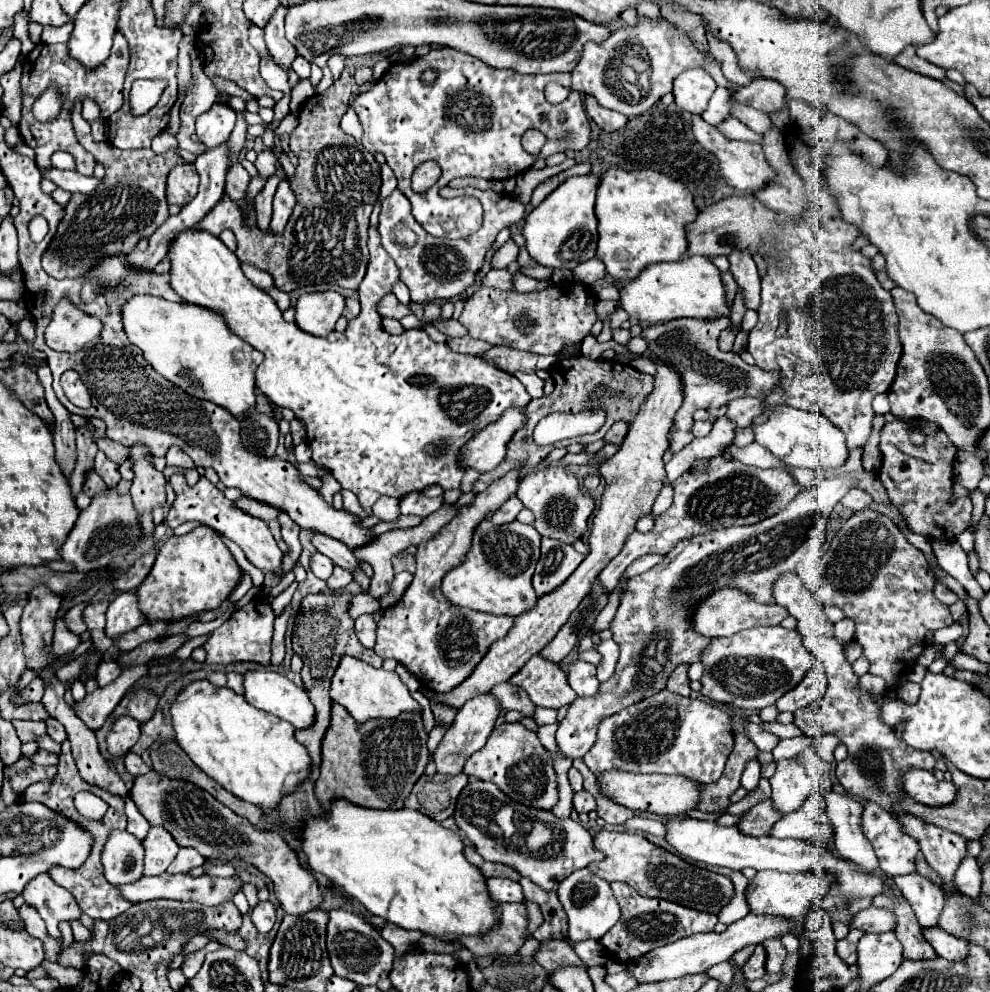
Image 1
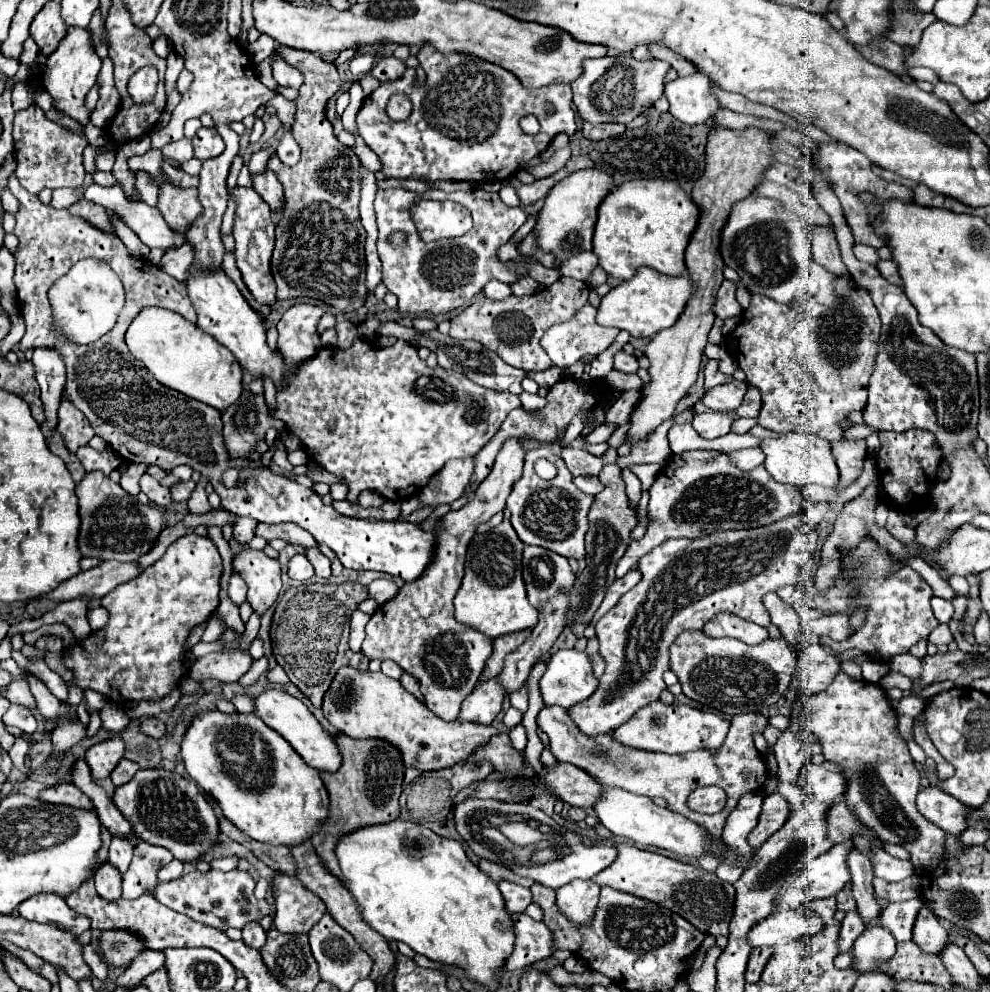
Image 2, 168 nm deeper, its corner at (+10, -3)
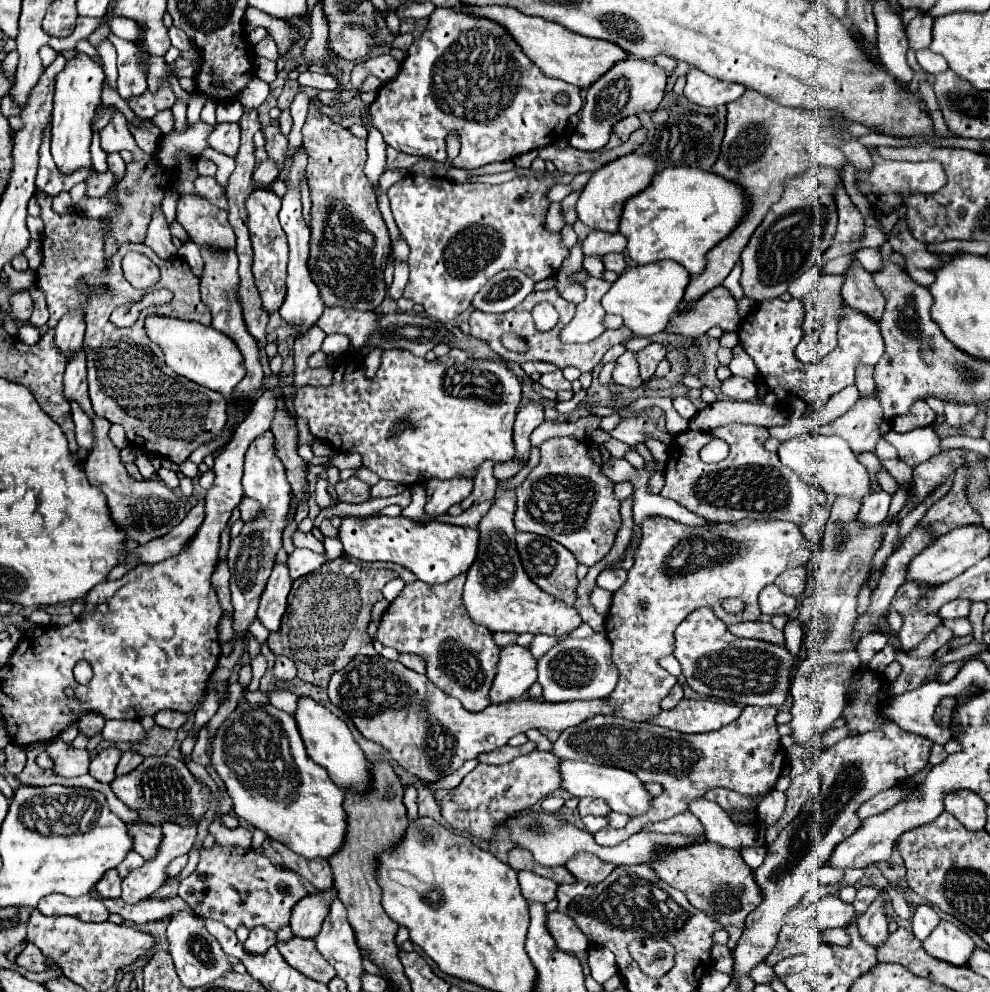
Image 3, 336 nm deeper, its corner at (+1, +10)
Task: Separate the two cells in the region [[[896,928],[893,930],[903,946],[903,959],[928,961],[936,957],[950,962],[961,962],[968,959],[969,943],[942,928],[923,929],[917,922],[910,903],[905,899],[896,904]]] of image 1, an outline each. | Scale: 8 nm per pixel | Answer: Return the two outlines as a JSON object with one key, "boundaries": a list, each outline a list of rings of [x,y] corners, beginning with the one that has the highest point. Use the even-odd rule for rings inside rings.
{"boundaries":[[[[905,899],[896,904],[896,928],[893,930],[903,946],[903,959],[928,961],[937,957],[932,945],[924,938],[923,928],[917,922],[910,903]]],[[[939,927],[923,929],[923,934],[934,948],[937,957],[945,958],[950,962],[961,962],[968,959],[969,943],[966,940],[953,936]]]]}

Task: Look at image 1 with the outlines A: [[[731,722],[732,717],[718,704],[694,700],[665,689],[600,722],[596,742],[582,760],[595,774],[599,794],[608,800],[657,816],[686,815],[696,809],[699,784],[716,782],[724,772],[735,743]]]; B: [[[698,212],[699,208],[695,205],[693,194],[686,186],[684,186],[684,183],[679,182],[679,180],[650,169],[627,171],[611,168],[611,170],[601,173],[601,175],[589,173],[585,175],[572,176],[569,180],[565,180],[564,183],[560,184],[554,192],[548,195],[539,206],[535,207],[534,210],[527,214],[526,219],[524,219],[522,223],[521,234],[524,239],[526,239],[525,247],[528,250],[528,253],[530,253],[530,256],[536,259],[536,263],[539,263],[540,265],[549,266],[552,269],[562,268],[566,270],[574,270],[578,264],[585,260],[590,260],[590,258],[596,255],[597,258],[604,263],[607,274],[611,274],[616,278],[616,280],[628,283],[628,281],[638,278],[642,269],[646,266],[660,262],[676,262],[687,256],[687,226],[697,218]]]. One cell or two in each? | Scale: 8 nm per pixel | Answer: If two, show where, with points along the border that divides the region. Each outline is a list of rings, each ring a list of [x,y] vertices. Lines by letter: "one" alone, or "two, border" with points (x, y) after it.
A: two, border (596, 777), (609, 769), (622, 769), (686, 776), (699, 783)
B: two, border (600, 175), (594, 201), (598, 234), (595, 254)

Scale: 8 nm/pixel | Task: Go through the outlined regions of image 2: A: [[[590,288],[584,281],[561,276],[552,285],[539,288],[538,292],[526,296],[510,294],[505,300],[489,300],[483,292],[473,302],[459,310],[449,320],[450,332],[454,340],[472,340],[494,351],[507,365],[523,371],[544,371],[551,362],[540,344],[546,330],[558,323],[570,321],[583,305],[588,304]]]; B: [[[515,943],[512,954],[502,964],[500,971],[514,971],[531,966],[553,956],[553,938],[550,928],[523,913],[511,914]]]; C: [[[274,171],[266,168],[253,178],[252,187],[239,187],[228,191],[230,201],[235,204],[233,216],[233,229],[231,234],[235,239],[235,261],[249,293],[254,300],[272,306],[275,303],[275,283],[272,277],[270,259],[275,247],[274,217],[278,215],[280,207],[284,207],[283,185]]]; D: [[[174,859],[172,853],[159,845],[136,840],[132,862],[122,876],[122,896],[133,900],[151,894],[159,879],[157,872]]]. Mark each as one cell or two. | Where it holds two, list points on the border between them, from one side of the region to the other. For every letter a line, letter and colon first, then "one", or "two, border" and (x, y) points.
A: one
B: one
C: two, border (252, 188), (259, 194), (259, 197), (269, 207), (270, 212), (274, 216)
D: one

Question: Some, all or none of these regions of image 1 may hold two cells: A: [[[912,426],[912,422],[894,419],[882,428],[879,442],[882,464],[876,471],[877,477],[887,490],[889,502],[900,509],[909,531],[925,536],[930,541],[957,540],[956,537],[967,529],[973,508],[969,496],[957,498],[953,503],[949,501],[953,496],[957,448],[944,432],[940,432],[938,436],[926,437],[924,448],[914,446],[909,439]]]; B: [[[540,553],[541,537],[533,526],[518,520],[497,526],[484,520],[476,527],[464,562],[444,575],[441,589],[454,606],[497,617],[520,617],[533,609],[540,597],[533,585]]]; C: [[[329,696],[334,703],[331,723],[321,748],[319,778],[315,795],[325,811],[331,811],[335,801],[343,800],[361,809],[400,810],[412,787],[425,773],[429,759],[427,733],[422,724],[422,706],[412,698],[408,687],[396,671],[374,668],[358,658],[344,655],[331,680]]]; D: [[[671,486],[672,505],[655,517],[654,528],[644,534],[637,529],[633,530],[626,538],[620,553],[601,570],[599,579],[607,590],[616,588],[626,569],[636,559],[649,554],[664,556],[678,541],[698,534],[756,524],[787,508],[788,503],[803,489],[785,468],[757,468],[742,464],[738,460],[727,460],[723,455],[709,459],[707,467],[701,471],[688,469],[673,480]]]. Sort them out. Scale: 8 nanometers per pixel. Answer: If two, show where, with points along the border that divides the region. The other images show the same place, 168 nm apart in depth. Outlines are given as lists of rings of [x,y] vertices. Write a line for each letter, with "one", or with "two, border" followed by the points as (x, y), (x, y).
A: one
B: one
C: two, border (334, 704), (340, 705), (359, 723), (374, 718), (394, 718), (402, 712), (420, 713)
D: one

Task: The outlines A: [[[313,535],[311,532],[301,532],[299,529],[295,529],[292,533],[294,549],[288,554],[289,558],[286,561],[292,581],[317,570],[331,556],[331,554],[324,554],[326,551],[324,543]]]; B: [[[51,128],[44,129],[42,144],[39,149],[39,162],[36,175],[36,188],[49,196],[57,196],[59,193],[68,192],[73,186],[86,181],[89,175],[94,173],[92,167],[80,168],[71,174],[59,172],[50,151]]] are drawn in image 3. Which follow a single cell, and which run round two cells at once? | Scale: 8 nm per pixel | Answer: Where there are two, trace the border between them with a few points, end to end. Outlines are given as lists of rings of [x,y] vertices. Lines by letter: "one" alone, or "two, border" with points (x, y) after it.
A: two, border (294, 549), (308, 548), (323, 554)
B: one

